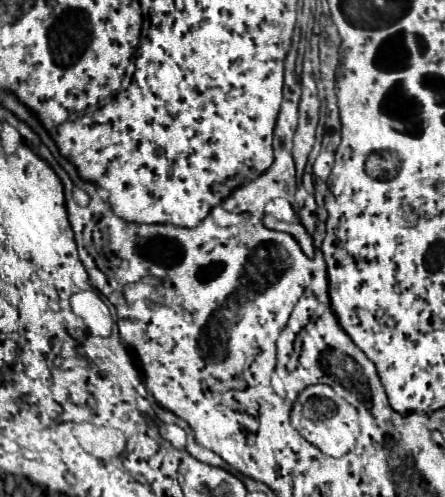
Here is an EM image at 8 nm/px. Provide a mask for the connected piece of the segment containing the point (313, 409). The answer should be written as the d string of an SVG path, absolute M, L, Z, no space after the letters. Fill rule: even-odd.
M312 385L300 393L300 397L292 409L292 427L306 441L310 441L324 455L330 455L330 457L342 457L342 455L350 453L360 435L356 407L352 407L346 399L338 397L332 391L332 387L328 387L328 385Z

